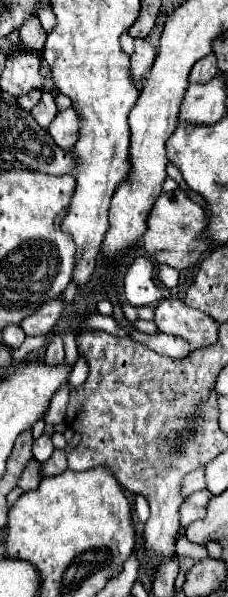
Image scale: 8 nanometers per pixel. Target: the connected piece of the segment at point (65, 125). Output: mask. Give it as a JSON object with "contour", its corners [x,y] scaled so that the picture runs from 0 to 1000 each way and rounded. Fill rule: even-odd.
{"contour":[[[294,181],[241,194],[241,201],[215,208],[215,224],[232,228],[241,241],[276,251],[311,251],[338,238],[346,224],[346,194],[320,181]]]}

